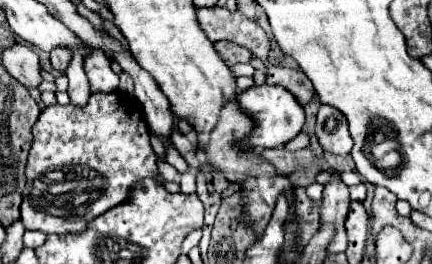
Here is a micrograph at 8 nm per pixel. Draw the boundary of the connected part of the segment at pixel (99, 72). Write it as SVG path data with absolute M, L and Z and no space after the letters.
M93 49L85 59L85 73L91 85L91 93L113 93L119 85L119 75L111 71L109 59L99 49Z

